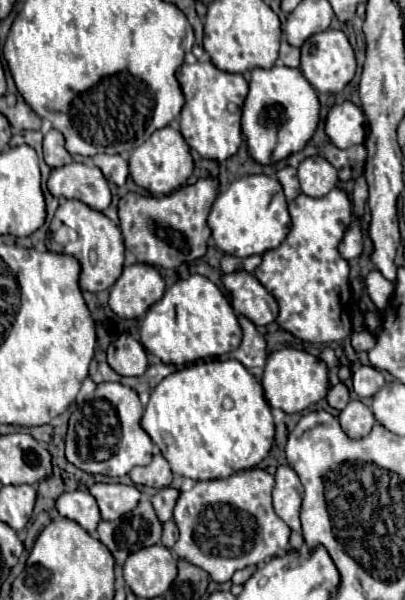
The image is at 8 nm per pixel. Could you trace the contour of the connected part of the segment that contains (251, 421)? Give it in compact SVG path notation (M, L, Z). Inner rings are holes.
M236 359L196 363L164 377L152 391L140 425L150 435L154 445L160 447L172 471L180 477L190 477L194 481L224 479L236 471L252 469L268 455L274 443L274 421L270 405L264 399L262 385Z

